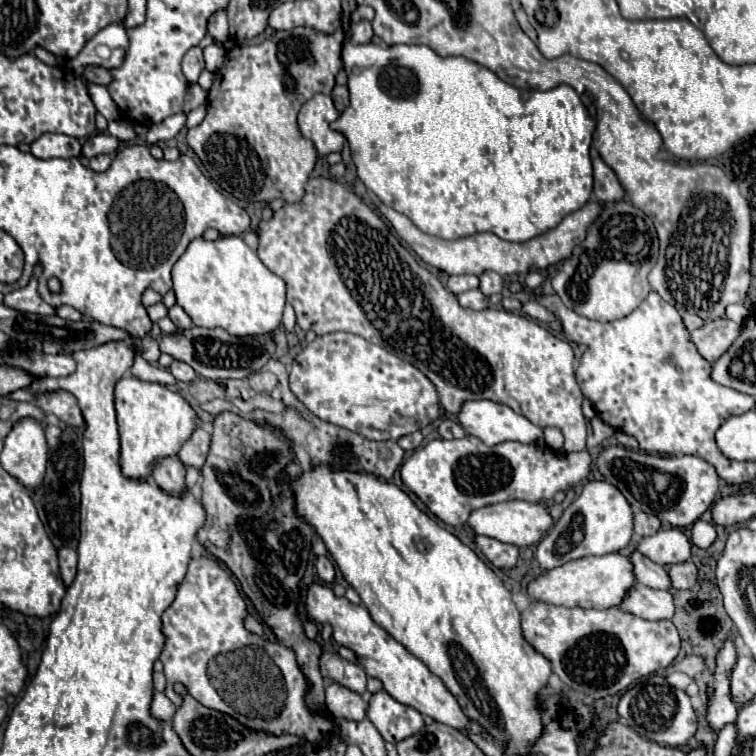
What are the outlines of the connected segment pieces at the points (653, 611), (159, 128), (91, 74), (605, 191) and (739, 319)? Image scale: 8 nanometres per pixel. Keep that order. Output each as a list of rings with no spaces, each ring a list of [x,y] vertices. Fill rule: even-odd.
[[[644,584],[632,586],[618,608],[646,620],[670,620],[674,614],[672,594],[668,590],[654,590]]]
[[[178,112],[178,114],[168,116],[166,120],[162,120],[160,124],[154,124],[148,130],[146,142],[148,144],[158,144],[162,140],[172,140],[180,132],[180,128],[184,126],[184,122],[186,122],[186,114],[184,112]]]
[[[86,66],[84,78],[90,80],[90,82],[96,82],[96,84],[102,84],[102,86],[108,86],[108,82],[112,80],[110,72],[106,68],[102,68],[102,66]]]
[[[594,158],[592,166],[594,166],[594,196],[600,202],[622,200],[624,188],[620,186],[614,170],[610,166],[606,166],[602,158]]]
[[[732,304],[732,306],[728,306],[728,310],[726,310],[726,316],[730,318],[730,320],[734,320],[738,326],[742,326],[744,322],[746,322],[746,318],[748,318],[748,308],[744,306],[744,304]]]

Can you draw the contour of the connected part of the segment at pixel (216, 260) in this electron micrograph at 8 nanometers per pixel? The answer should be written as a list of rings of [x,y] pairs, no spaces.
[[[220,236],[218,240],[194,238],[172,268],[176,304],[192,318],[194,326],[224,328],[236,336],[268,334],[282,322],[286,304],[284,280],[272,274],[248,248],[240,236]]]

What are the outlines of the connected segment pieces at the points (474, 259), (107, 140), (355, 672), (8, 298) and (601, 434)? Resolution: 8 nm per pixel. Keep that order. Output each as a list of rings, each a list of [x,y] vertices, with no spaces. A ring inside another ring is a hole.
[[[588,202],[580,210],[568,214],[556,228],[546,230],[544,234],[534,236],[526,242],[508,242],[508,240],[498,238],[492,232],[478,232],[478,234],[464,236],[458,240],[442,240],[438,236],[424,234],[408,218],[404,218],[404,214],[398,214],[396,210],[392,210],[384,204],[378,206],[378,212],[392,224],[396,234],[404,242],[410,244],[410,248],[422,258],[422,262],[430,264],[432,268],[438,268],[446,274],[476,274],[478,276],[484,270],[494,270],[500,276],[510,276],[510,274],[518,274],[518,272],[548,268],[560,260],[568,258],[568,254],[572,254],[572,246],[576,246],[576,242],[584,240],[588,222],[592,222],[592,218],[596,218],[596,214],[600,212],[600,206],[596,202]]]
[[[94,134],[84,142],[82,156],[86,156],[86,158],[94,158],[98,154],[114,156],[116,150],[118,150],[118,140],[114,136],[110,136],[110,134]]]
[[[344,662],[344,678],[340,680],[342,686],[350,688],[352,692],[358,692],[358,694],[364,694],[366,690],[366,672],[358,666],[358,664],[350,664],[350,662]]]
[[[37,264],[34,267],[34,273],[31,277],[26,288],[20,288],[20,290],[14,290],[10,294],[4,296],[4,306],[8,308],[14,308],[14,310],[20,310],[20,312],[32,312],[32,314],[40,314],[40,316],[52,316],[56,314],[56,308],[54,306],[48,306],[40,294],[38,294],[37,277],[41,274],[42,267]]]
[[[598,416],[592,420],[592,436],[588,438],[588,448],[594,448],[594,446],[598,446],[598,444],[602,444],[602,442],[606,442],[608,438],[612,438],[614,436],[614,430],[608,426],[608,424],[604,424]]]

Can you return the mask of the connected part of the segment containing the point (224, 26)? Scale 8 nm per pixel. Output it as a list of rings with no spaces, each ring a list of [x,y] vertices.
[[[220,10],[220,22],[216,22],[216,14],[208,20],[208,34],[214,36],[218,44],[228,40],[228,20],[226,20],[226,10]]]

